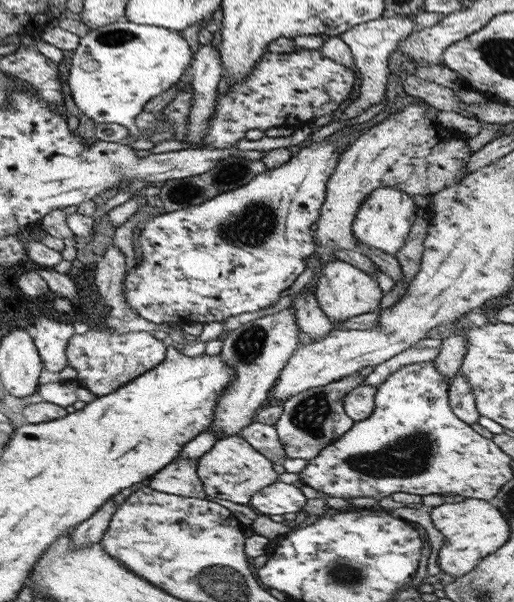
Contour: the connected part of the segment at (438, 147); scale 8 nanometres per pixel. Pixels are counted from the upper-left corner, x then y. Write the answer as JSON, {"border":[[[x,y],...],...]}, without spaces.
{"border":[[[423,99],[421,101],[422,105],[419,106],[414,103],[407,103],[403,109],[385,117],[379,125],[369,127],[367,131],[363,131],[360,137],[357,137],[357,141],[353,141],[344,154],[340,154],[338,157],[337,163],[328,177],[323,205],[312,234],[317,239],[317,248],[314,249],[315,255],[317,255],[317,266],[313,277],[302,289],[307,289],[309,293],[315,293],[315,279],[319,277],[323,265],[336,259],[333,251],[337,251],[337,249],[355,250],[355,239],[352,234],[353,217],[355,217],[359,205],[367,199],[367,195],[371,191],[375,191],[379,187],[393,187],[393,189],[403,191],[409,196],[421,194],[430,197],[445,187],[457,184],[461,178],[465,177],[463,175],[463,164],[471,156],[467,142],[459,139],[457,134],[450,129],[437,123],[435,107],[429,105]]]}

